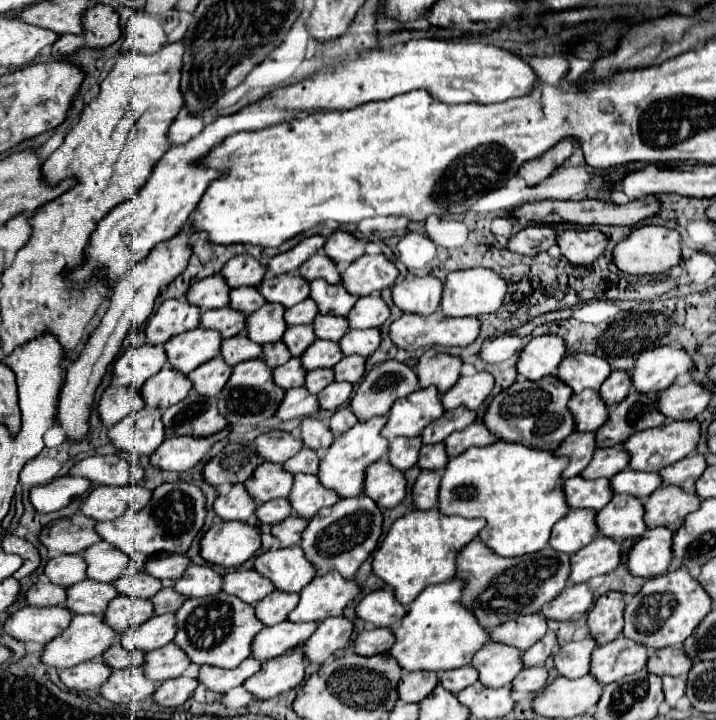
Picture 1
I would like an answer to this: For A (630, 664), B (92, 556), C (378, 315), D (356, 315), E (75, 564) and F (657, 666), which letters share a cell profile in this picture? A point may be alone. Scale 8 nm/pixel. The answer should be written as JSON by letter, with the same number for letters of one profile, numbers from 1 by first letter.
{"A":1,"B":2,"C":3,"D":3,"E":4,"F":5}

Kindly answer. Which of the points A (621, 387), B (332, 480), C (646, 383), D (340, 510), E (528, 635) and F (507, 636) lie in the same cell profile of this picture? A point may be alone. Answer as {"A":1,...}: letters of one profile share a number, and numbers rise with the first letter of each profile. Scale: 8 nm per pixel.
{"A":1,"B":2,"C":3,"D":4,"E":5,"F":5}

